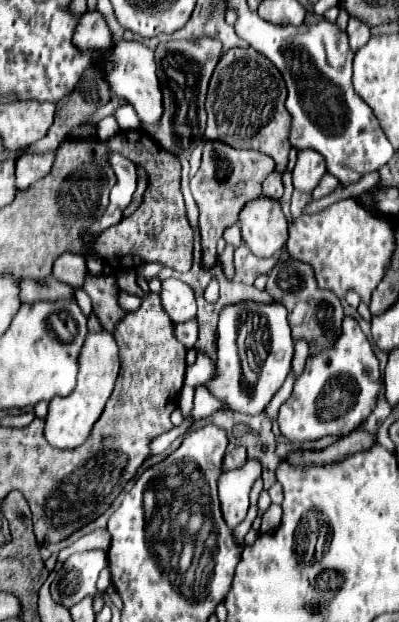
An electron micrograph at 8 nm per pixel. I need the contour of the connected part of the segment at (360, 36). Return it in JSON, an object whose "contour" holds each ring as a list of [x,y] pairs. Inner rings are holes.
{"contour":[[[351,16],[349,18],[349,24],[347,24],[347,34],[349,34],[349,44],[351,44],[351,50],[357,52],[361,46],[367,44],[367,40],[371,38],[371,30],[367,24],[363,24],[359,18]]]}

